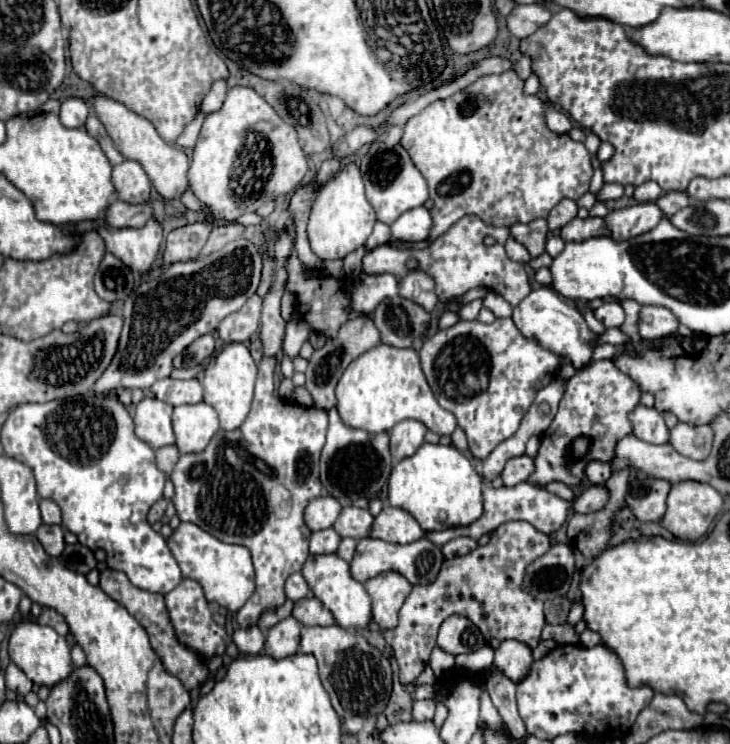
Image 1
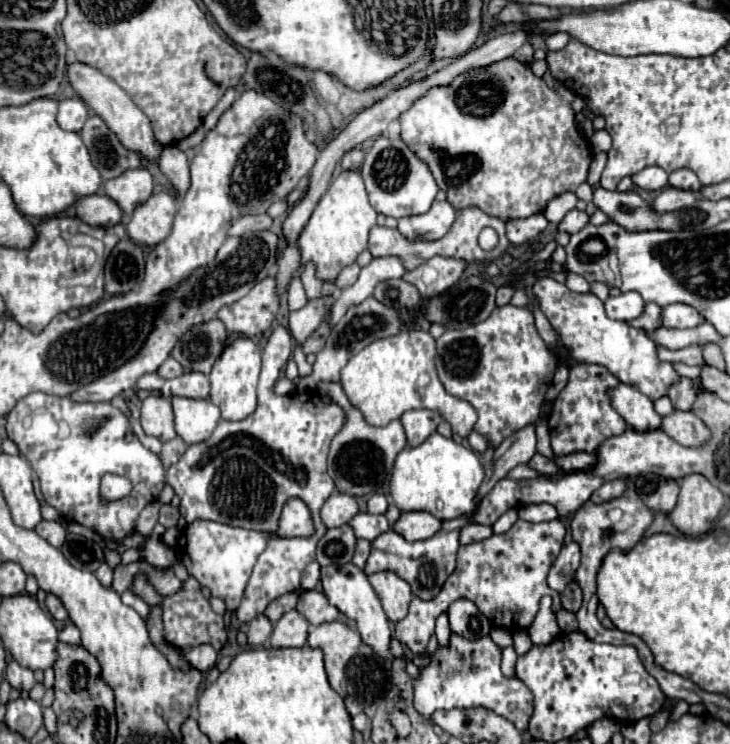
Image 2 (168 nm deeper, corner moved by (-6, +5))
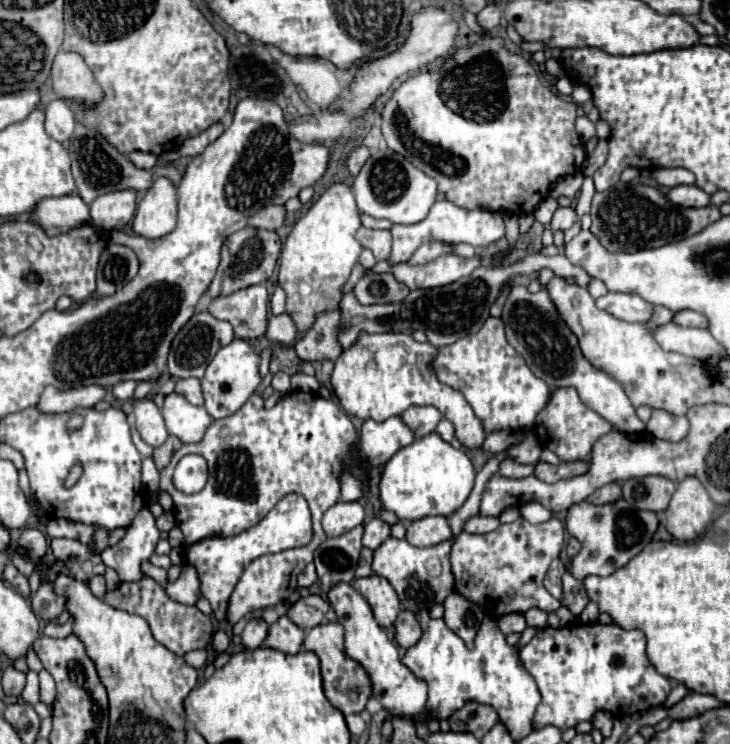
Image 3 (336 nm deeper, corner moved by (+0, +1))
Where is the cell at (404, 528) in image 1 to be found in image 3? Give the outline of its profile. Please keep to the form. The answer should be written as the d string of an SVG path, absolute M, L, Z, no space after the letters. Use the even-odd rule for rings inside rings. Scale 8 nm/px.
M425 516L407 524L405 540L411 546L435 546L451 536L445 516Z

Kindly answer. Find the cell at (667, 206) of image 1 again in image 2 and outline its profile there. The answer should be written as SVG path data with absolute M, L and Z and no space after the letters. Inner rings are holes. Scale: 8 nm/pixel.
M679 168L675 172L669 174L669 184L675 188L683 188L683 190L699 190L701 184L697 180L697 174L689 168Z

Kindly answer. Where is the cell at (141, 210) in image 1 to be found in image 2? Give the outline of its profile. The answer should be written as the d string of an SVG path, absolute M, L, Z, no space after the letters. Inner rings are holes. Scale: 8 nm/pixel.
M101 194L81 196L81 200L77 200L73 208L75 208L75 216L81 222L89 226L97 226L97 228L109 228L123 220L121 208L105 194L103 196Z

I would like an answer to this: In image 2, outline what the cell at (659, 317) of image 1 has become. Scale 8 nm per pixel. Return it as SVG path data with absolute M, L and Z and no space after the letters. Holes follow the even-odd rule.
M687 304L665 306L661 316L663 316L663 326L667 328L693 328L703 322L703 316L693 306Z

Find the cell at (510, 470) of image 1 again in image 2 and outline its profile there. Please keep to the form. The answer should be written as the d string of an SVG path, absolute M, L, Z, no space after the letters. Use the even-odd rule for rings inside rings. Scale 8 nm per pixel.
M535 454L535 456L531 458L529 466L531 466L533 470L537 470L539 474L545 474L545 476L557 476L557 474L563 472L551 458L545 458L545 456L541 456L541 454Z

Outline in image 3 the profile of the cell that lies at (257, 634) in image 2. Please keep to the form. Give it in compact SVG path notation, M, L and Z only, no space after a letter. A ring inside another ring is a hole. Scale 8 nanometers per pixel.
M249 620L249 624L241 634L241 640L249 650L255 650L265 642L267 632L269 632L269 624L265 620Z

